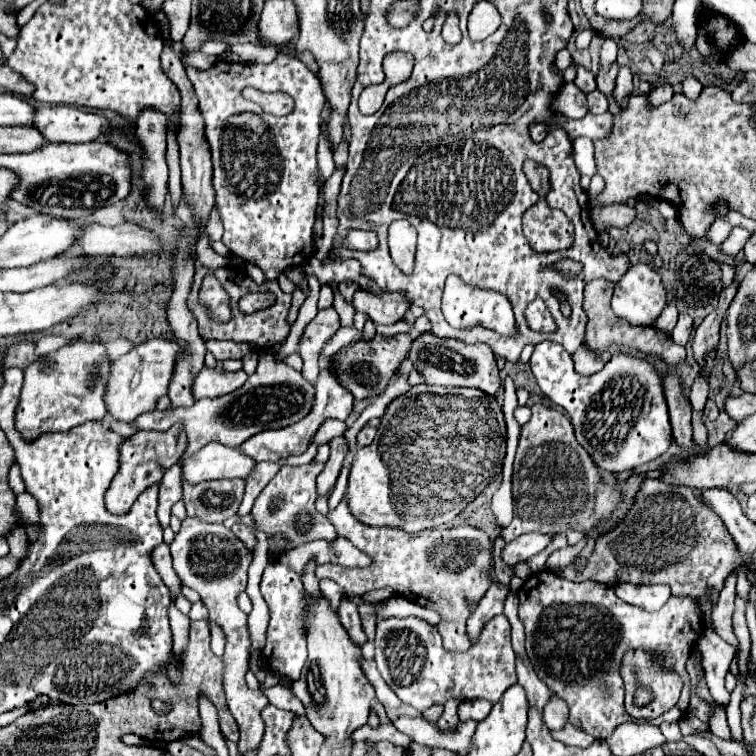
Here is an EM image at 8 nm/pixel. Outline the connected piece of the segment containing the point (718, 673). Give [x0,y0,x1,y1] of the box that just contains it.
[698,634,736,708]

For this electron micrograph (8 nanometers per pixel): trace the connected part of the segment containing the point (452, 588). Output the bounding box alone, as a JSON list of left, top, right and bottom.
[316,500,492,652]

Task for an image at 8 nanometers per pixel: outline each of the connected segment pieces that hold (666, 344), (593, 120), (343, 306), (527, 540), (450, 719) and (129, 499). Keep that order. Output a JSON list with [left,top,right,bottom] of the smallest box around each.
[[583,278,686,366],[568,114,612,140],[333,281,356,327],[502,532,552,566],[438,700,462,730],[106,428,186,514]]

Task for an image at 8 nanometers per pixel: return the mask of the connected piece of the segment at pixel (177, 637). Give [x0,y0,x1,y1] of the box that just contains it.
[168,594,190,656]

